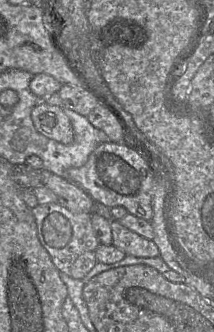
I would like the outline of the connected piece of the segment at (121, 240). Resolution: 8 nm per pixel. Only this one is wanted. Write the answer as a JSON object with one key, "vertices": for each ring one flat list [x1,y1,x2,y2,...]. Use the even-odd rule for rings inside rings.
{"vertices":[[118,220,110,221,112,245,126,255,134,257,157,257,159,249,153,240,146,239,122,226]]}

